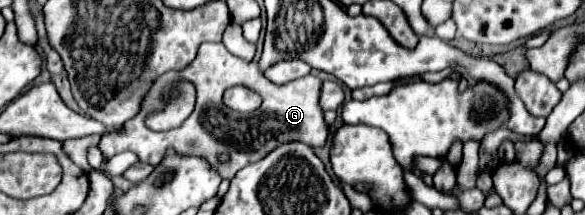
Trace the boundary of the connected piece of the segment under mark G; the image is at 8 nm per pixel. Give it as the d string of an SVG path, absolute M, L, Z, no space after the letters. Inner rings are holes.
M202 43L198 49L196 59L180 73L166 73L160 79L156 79L156 85L148 91L144 105L140 113L124 123L124 133L110 133L100 139L100 151L104 157L118 155L122 151L132 151L140 157L140 161L150 163L150 165L160 165L164 159L164 153L168 149L174 149L180 155L196 155L204 157L208 163L212 163L212 169L220 173L222 179L232 179L238 169L256 163L264 159L272 149L278 145L284 145L288 141L300 141L310 147L324 147L332 139L330 125L324 121L324 109L320 109L320 89L322 89L322 79L314 75L300 77L296 81L290 81L286 85L272 85L258 67L256 61L246 63L238 57L234 57L222 43ZM188 81L196 87L196 109L192 115L176 129L170 131L152 131L146 127L146 117L162 111L164 109L164 93L174 89L178 83ZM234 85L246 85L260 93L262 97L262 107L252 111L252 113L236 113L222 103L222 93L228 87ZM218 153L228 153L230 163L222 165L216 161Z

